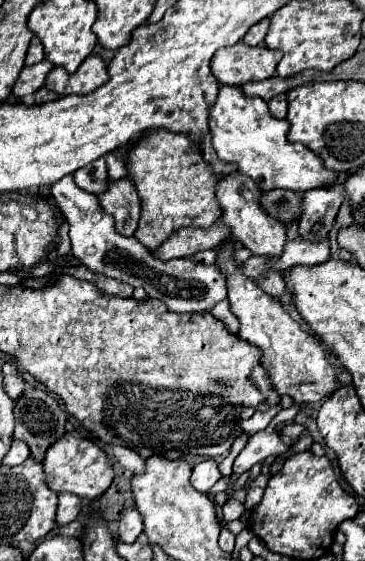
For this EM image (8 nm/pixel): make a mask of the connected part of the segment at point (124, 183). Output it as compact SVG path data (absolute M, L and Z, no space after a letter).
M121 178L119 182L109 182L107 192L97 196L101 206L115 218L115 224L123 236L133 236L135 228L139 226L139 216L141 216L141 204L137 190L133 182L127 178Z

